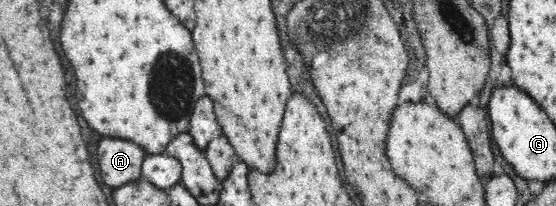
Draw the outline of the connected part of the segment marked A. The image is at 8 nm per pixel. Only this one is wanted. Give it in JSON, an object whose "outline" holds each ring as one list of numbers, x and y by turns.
{"outline":[[102,138,98,142,98,164,102,182,115,189,142,178,141,166,146,155,141,146,130,140]]}

